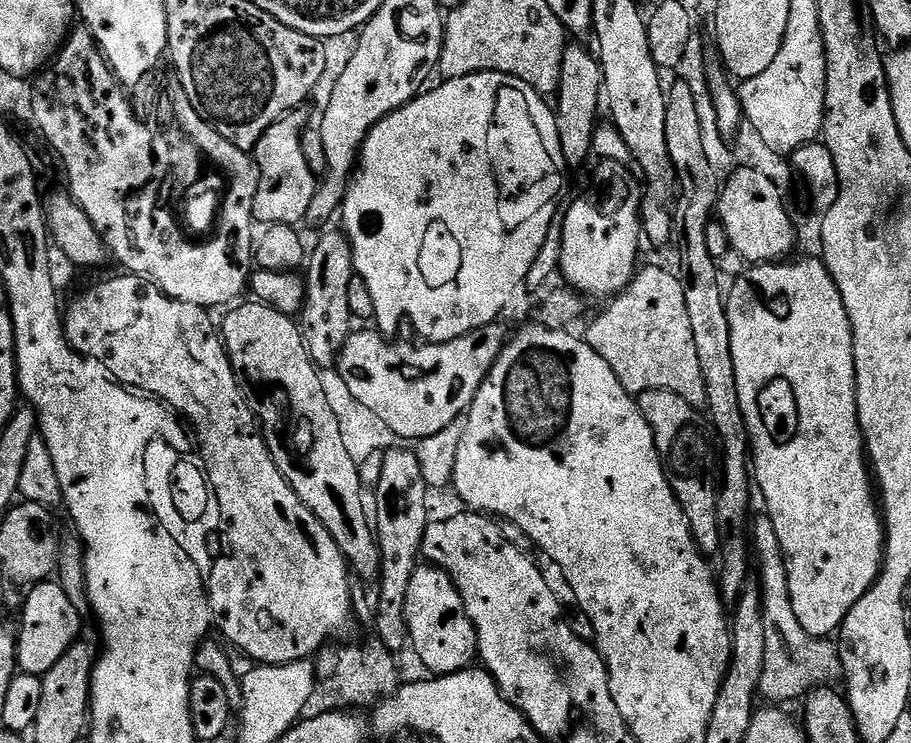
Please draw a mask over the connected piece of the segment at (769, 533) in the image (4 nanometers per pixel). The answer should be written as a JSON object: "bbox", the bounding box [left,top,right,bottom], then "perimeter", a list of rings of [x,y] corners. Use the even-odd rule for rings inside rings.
{"bbox":[750,514,841,702],"perimeter":[[[760,514],[757,520],[755,517],[750,528],[750,540],[754,545],[755,559],[756,556],[760,559],[758,583],[762,593],[762,627],[766,630],[766,654],[759,695],[765,696],[768,702],[799,701],[809,692],[821,686],[835,685],[835,680],[841,679],[840,654],[831,639],[811,636],[802,630],[802,622],[798,622],[792,609],[784,551],[778,542],[778,534],[774,534],[774,522],[769,516]]]}

